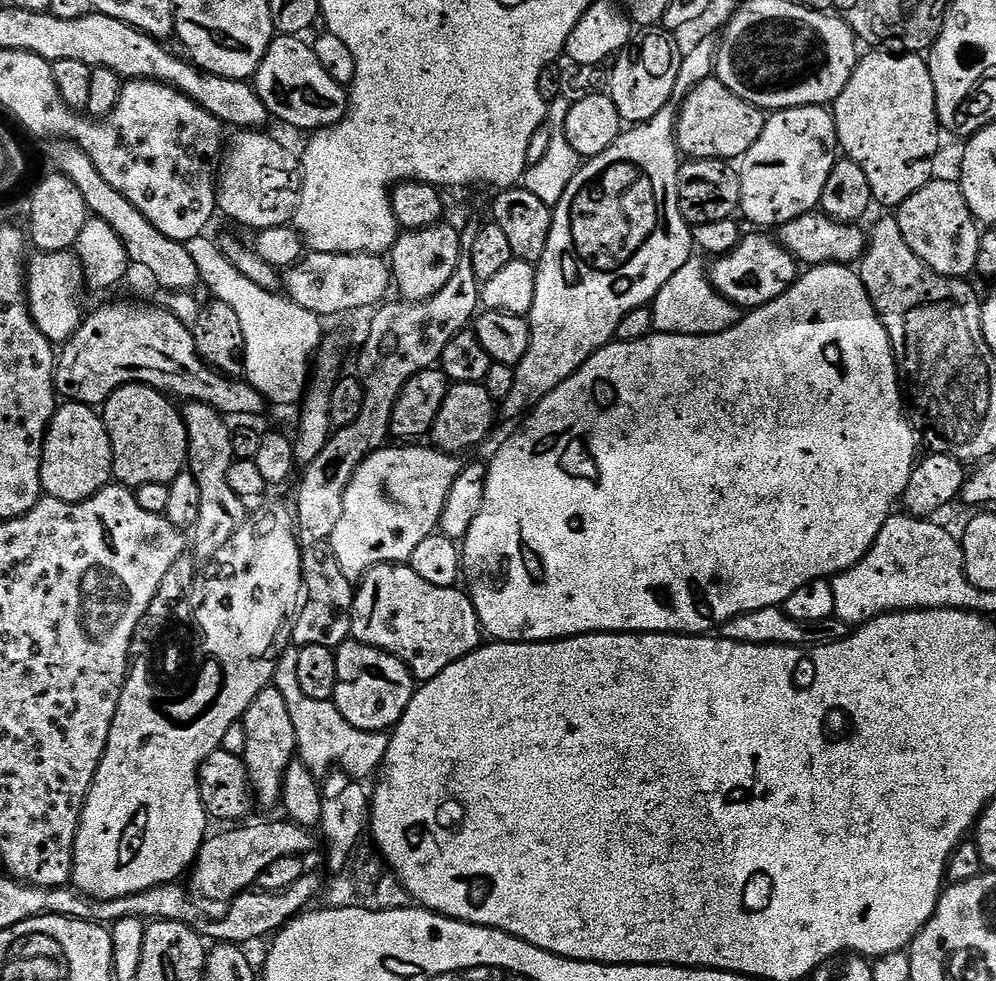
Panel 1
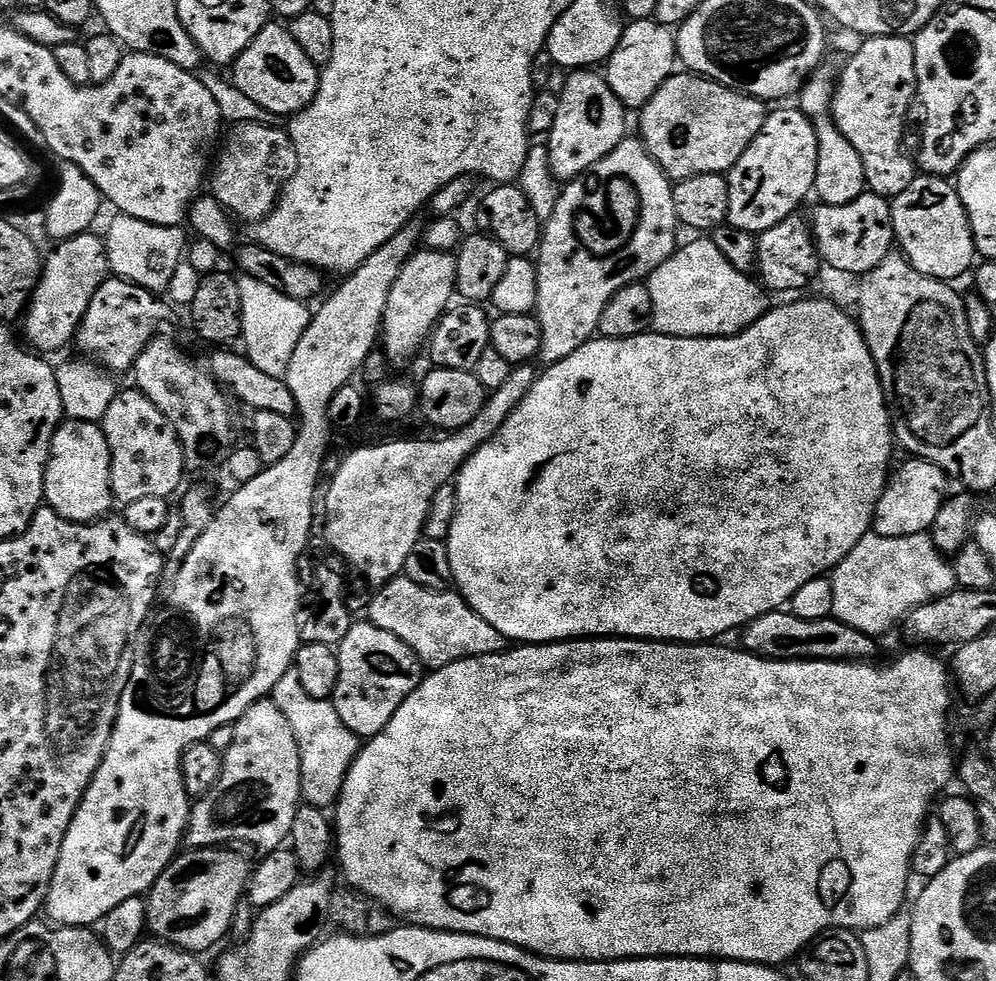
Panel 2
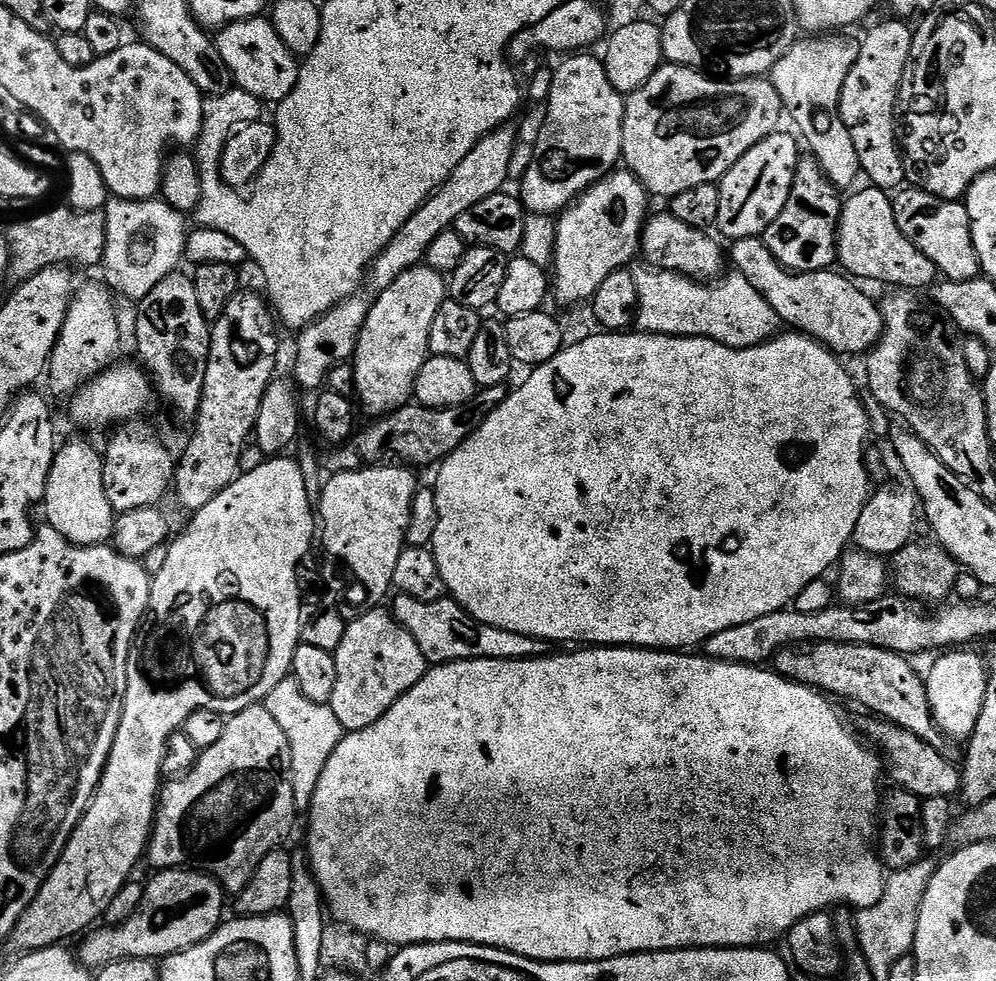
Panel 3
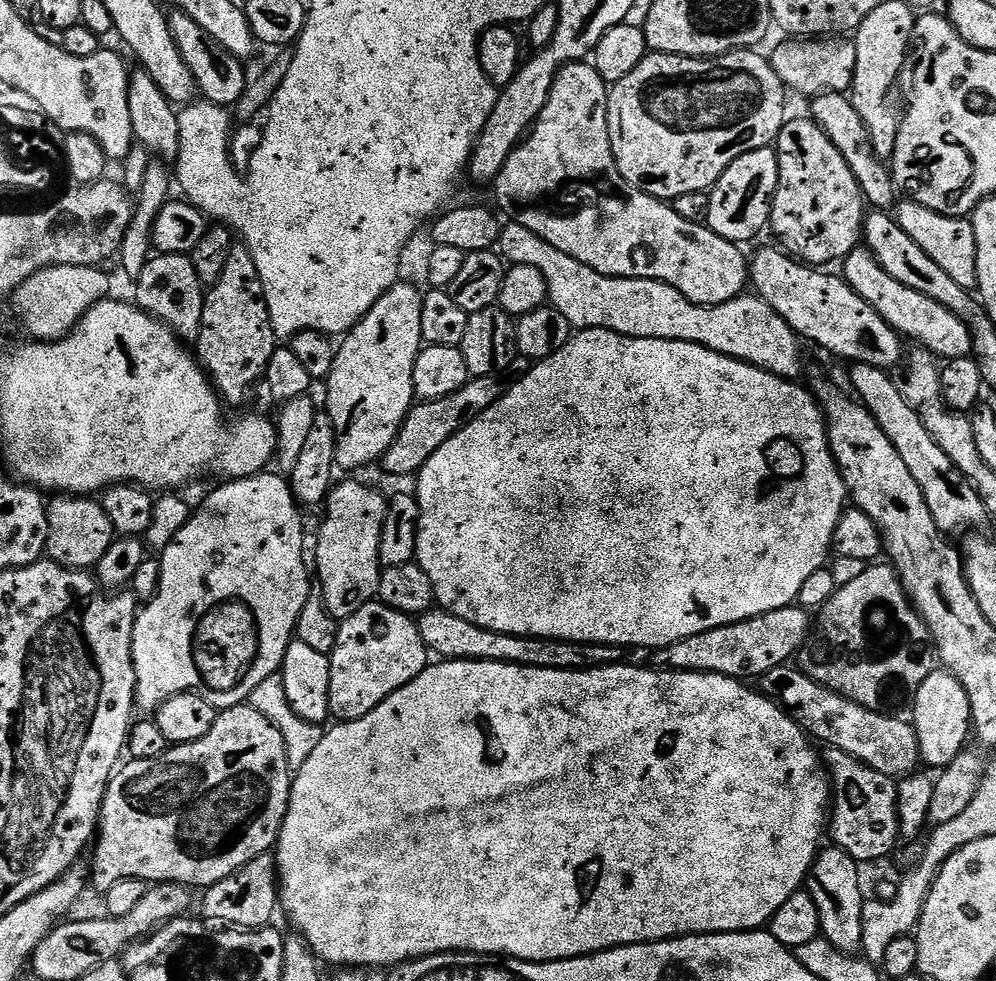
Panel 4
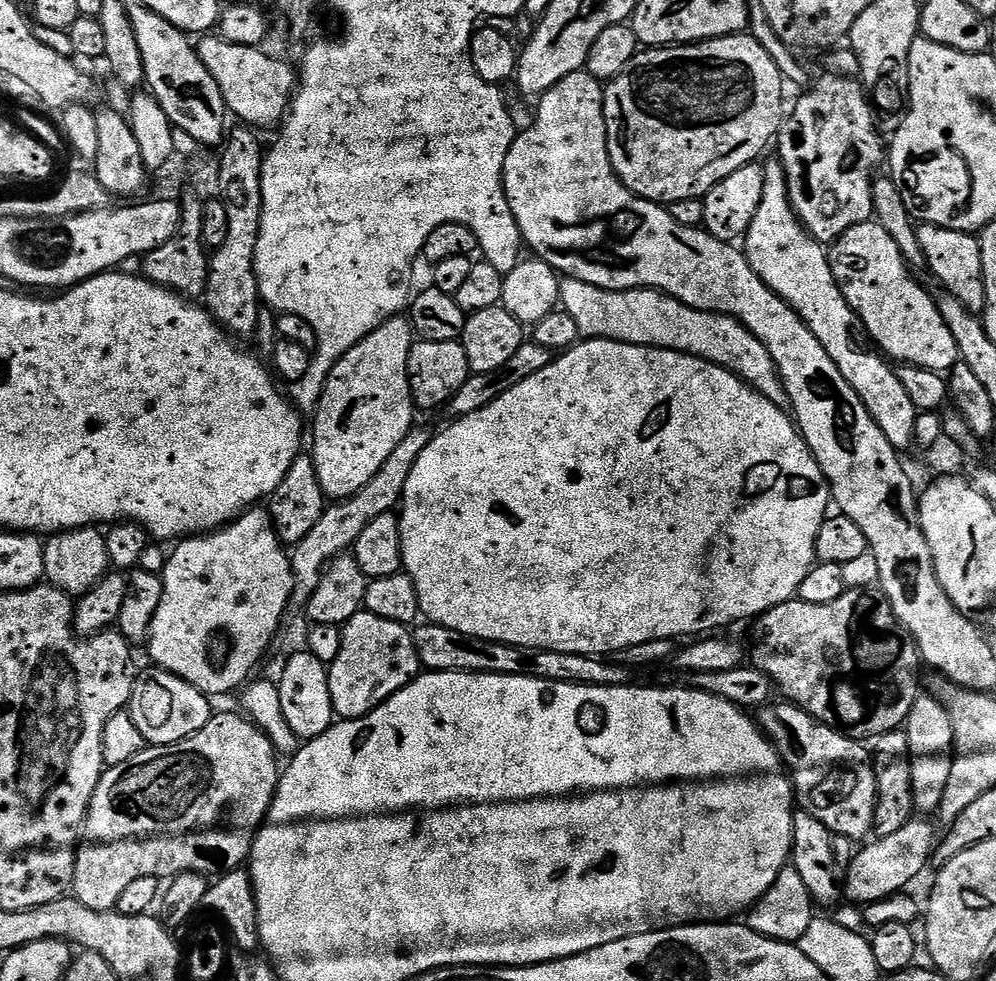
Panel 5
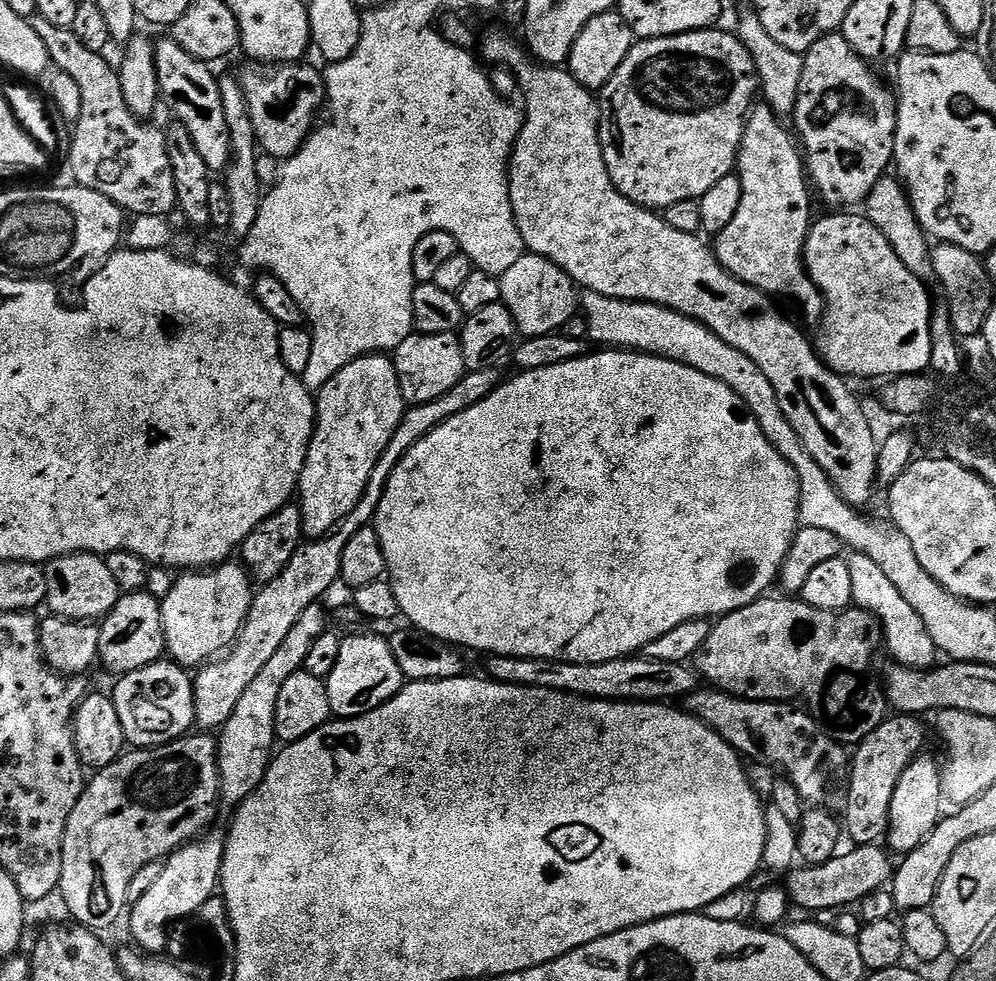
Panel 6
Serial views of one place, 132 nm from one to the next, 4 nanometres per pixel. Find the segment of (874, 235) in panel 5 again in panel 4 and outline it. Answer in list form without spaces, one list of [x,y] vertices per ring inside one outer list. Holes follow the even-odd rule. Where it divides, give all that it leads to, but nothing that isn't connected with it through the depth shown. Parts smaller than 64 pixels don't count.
[[[857,246],[849,256],[842,261],[842,279],[882,318],[895,332],[899,332],[905,341],[917,340],[921,349],[927,350],[941,361],[957,360],[963,356],[972,356],[972,332],[946,306],[934,302],[934,298],[926,298],[926,294],[918,294],[918,290],[910,290],[910,286],[902,286],[898,278],[890,278],[886,270],[874,258],[867,247]]]

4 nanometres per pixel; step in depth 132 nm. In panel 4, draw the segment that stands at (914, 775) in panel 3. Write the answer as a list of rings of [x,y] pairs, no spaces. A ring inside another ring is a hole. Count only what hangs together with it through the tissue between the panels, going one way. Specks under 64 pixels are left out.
[[[783,664],[762,674],[758,678],[758,691],[776,701],[809,737],[858,758],[866,766],[878,770],[878,774],[903,778],[921,767],[920,743],[915,727],[907,719],[899,720],[896,714],[866,710],[866,706],[858,706],[858,702],[850,702],[842,694],[822,686],[799,667]]]

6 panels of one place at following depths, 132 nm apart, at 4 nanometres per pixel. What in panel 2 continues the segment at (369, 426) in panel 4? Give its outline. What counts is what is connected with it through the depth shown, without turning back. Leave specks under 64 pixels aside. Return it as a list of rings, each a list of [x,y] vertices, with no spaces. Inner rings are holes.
[[[417,250],[406,266],[402,266],[402,274],[398,274],[398,282],[394,282],[386,302],[382,325],[382,351],[385,357],[392,362],[408,360],[419,348],[421,351],[456,295],[455,255],[451,252]]]

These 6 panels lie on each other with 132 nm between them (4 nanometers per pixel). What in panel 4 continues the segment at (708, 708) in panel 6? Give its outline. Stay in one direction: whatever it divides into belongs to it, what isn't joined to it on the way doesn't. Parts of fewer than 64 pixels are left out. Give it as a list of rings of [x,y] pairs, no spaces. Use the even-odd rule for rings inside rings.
[[[828,748],[827,751],[823,753],[822,759],[826,765],[826,771],[830,777],[831,787],[834,789],[834,799],[830,804],[830,840],[832,836],[831,843],[835,845],[835,847],[841,848],[842,850],[846,850],[846,854],[850,854],[850,858],[854,858],[857,864],[861,866],[867,866],[867,864],[872,864],[875,860],[884,860],[888,855],[891,854],[892,851],[896,848],[896,840],[899,841],[901,839],[900,835],[900,822],[898,820],[898,784],[895,779],[891,776],[887,776],[886,774],[878,774],[878,770],[874,770],[870,766],[866,766],[862,763],[858,758],[854,758],[850,754],[846,754],[842,750],[838,750],[837,748]]]

